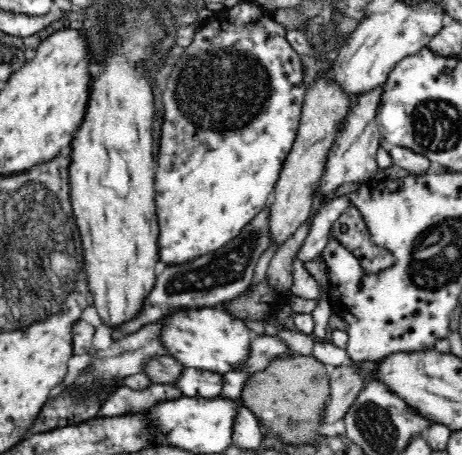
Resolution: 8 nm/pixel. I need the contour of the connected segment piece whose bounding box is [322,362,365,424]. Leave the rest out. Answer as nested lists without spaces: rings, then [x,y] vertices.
[[[352,363],[334,367],[329,375],[330,396],[328,396],[324,414],[322,414],[324,424],[332,424],[336,420],[344,418],[350,405],[365,387],[362,370]]]

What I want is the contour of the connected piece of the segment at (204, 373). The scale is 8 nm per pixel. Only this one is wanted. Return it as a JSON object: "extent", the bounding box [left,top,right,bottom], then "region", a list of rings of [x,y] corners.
{"extent":[176,367,222,399],"region":[[[185,367],[176,380],[176,386],[183,396],[213,399],[222,394],[222,375],[217,372]]]}

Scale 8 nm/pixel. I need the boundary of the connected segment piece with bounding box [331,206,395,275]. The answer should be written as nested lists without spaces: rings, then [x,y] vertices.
[[[354,206],[334,222],[331,238],[357,258],[359,272],[364,275],[381,274],[395,264],[394,255],[388,249],[372,244],[365,221]]]

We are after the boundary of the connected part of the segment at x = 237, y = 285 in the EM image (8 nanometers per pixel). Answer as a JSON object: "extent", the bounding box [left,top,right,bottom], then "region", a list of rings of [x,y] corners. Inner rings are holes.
{"extent":[106,206,271,341],"region":[[[267,206],[260,214],[256,214],[256,218],[252,222],[248,222],[248,225],[244,226],[244,229],[233,241],[228,242],[226,246],[222,246],[218,250],[212,251],[209,256],[199,256],[191,261],[184,262],[184,264],[166,266],[164,272],[157,276],[156,285],[152,288],[152,292],[148,294],[148,298],[144,300],[144,306],[138,312],[138,316],[132,318],[130,322],[120,324],[118,328],[114,328],[111,332],[107,332],[106,337],[111,341],[122,340],[133,332],[140,330],[140,327],[168,316],[172,312],[172,308],[179,308],[180,306],[216,307],[240,296],[250,287],[259,258],[271,244],[270,212]]]}

